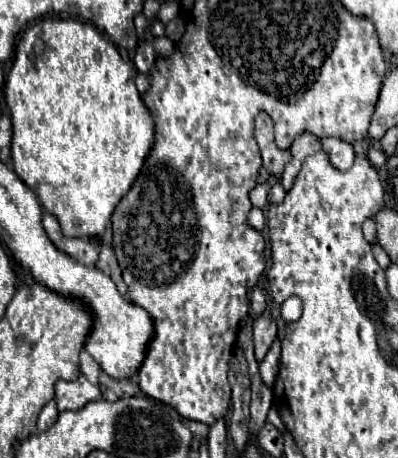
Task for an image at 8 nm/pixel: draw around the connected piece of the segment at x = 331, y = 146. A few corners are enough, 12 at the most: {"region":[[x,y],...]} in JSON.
{"region":[[323,138],[323,150],[337,170],[353,166],[351,144],[337,138]]}

